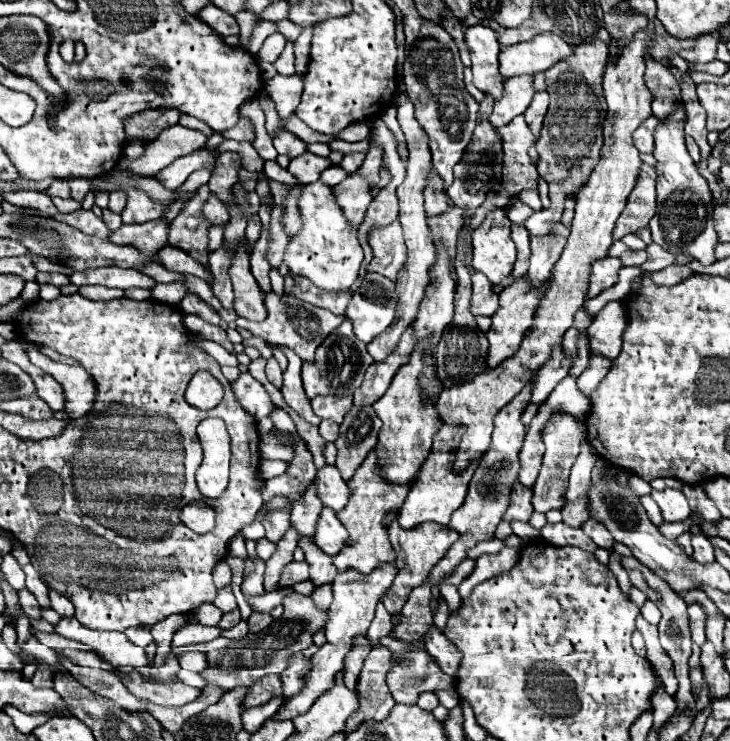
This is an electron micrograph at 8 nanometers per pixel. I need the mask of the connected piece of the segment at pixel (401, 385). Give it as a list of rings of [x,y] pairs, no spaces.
[[[426,342],[416,344],[410,356],[410,362],[398,370],[386,394],[378,402],[372,404],[378,418],[382,420],[382,428],[378,434],[378,446],[376,446],[378,474],[382,474],[384,480],[392,484],[402,484],[402,486],[410,486],[414,482],[422,462],[426,460],[430,452],[432,436],[442,426],[438,424],[436,404],[426,404],[426,408],[422,408],[422,392],[418,392],[418,376],[422,372],[424,346]]]

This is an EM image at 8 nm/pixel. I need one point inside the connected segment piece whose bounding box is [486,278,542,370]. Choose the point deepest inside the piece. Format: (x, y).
(517, 304)

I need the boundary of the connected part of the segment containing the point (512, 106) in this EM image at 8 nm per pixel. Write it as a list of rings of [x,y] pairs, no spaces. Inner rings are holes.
[[[514,76],[510,80],[504,80],[504,92],[502,98],[496,100],[494,110],[490,114],[490,122],[500,128],[506,126],[514,116],[524,114],[526,108],[532,102],[534,88],[532,88],[532,76]]]

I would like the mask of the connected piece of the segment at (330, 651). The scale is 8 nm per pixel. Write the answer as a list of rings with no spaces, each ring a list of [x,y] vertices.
[[[382,564],[378,572],[372,572],[370,576],[358,576],[358,572],[338,572],[336,580],[332,582],[332,606],[328,608],[328,620],[324,624],[326,644],[318,648],[316,654],[312,654],[312,670],[304,678],[304,686],[298,694],[284,700],[282,708],[272,716],[272,720],[292,720],[300,714],[306,714],[306,708],[310,708],[318,696],[322,696],[326,690],[334,686],[334,676],[342,670],[342,662],[346,652],[352,648],[352,638],[358,634],[364,634],[374,618],[376,604],[382,600],[382,596],[392,586],[392,580],[396,576],[394,564]]]

